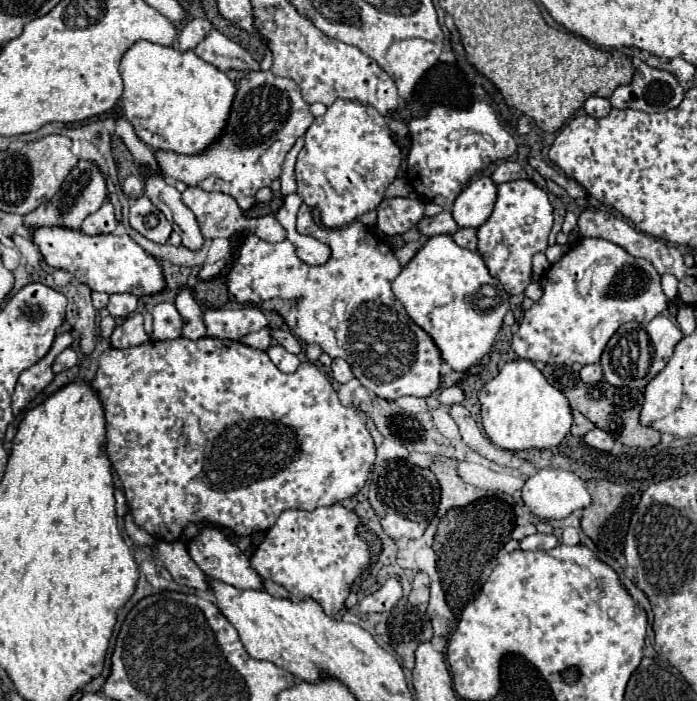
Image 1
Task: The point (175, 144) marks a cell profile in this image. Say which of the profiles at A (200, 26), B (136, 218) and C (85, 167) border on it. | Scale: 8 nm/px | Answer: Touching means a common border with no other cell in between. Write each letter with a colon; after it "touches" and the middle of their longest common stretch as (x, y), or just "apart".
A: touches (183, 51)
B: apart
C: apart

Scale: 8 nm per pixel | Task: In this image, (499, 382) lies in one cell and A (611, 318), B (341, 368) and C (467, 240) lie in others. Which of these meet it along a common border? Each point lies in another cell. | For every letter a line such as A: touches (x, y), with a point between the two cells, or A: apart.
A: touches (527, 359)
B: apart
C: apart

